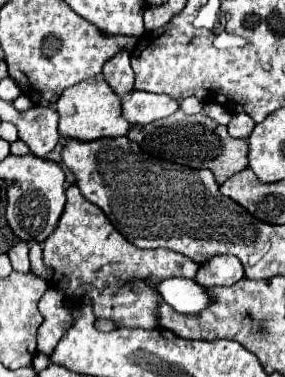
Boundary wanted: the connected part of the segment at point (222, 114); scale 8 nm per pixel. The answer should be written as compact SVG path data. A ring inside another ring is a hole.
M205 103L203 113L205 113L207 117L211 117L213 121L217 121L219 125L227 125L229 119L231 119L231 113L229 113L223 105L219 105L219 103Z

